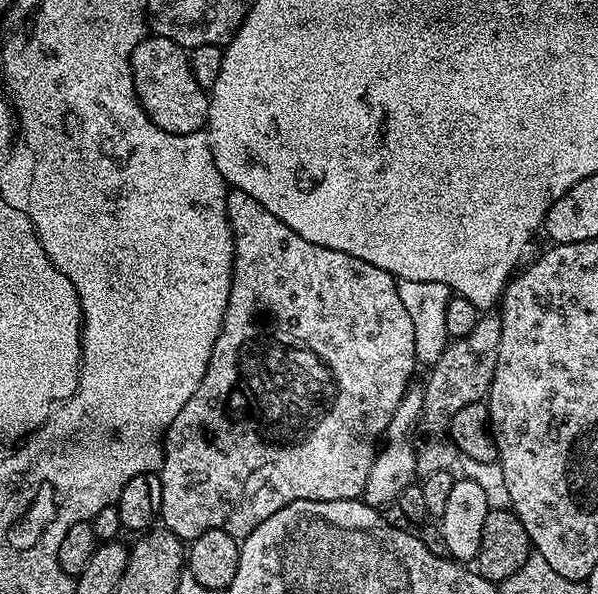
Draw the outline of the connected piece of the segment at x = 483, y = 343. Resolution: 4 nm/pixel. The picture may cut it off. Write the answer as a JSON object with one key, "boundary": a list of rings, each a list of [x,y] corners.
{"boundary":[[[484,314],[474,330],[470,330],[470,334],[452,340],[447,350],[431,365],[432,373],[428,376],[428,384],[423,385],[424,405],[414,429],[416,471],[421,477],[435,472],[447,472],[457,467],[458,453],[456,445],[452,443],[452,435],[448,433],[448,427],[452,424],[452,416],[458,414],[462,406],[470,406],[487,397],[492,386],[498,362],[498,346],[501,342],[502,322],[499,315]]]}

